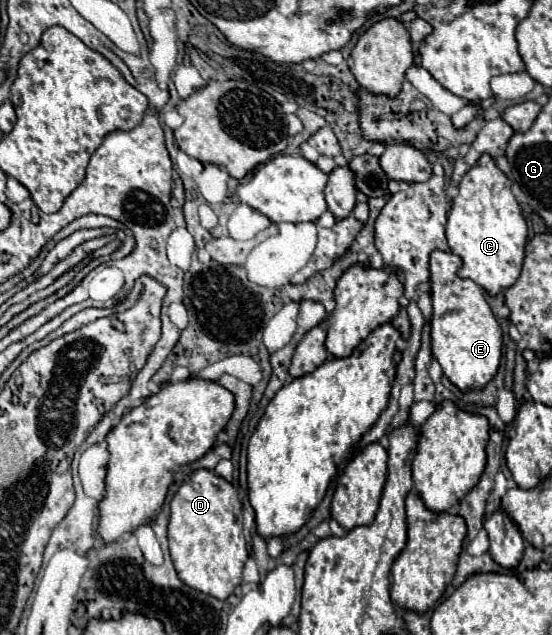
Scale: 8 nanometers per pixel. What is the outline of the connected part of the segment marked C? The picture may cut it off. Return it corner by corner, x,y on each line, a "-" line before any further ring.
483,154
459,184
459,194
447,220
447,242
451,252
463,260
459,276
473,280
489,296
497,296
517,282
525,258
527,224
511,192
511,180
495,166
489,154

